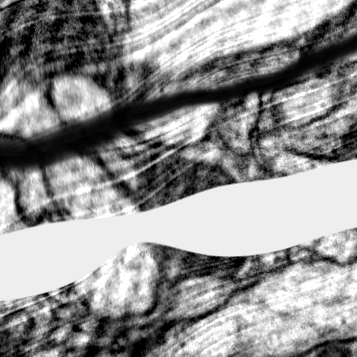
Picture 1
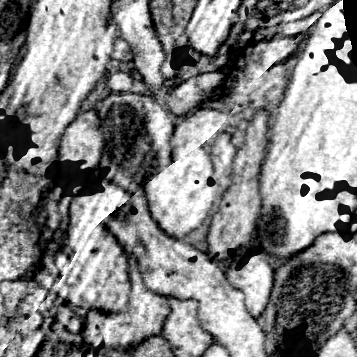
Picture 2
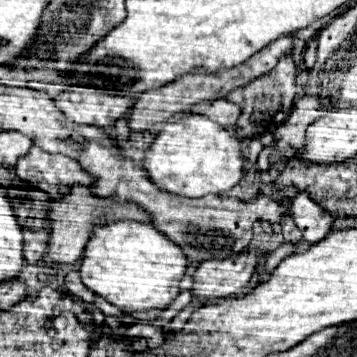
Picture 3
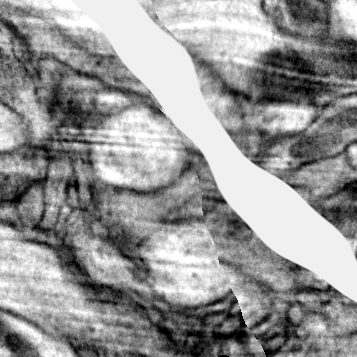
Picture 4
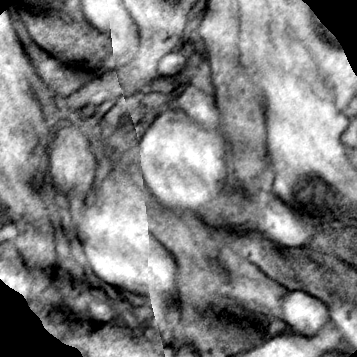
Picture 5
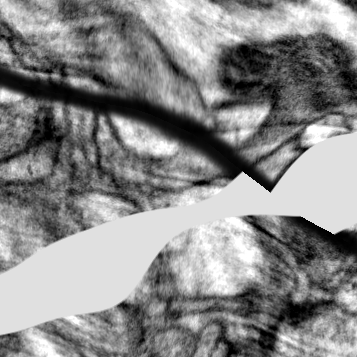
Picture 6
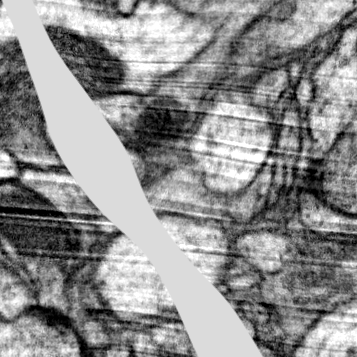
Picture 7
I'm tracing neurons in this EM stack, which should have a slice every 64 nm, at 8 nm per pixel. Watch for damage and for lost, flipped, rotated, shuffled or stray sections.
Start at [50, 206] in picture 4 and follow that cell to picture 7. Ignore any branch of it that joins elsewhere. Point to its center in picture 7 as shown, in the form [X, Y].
[289, 137]

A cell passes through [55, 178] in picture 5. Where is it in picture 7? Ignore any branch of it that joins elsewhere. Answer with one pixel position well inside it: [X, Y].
[266, 251]

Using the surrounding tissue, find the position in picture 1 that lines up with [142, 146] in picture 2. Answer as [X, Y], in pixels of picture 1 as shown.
[192, 175]

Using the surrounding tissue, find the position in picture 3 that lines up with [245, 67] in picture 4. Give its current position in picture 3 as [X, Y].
[142, 70]

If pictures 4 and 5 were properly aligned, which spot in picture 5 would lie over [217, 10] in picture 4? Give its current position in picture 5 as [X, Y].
[305, 101]

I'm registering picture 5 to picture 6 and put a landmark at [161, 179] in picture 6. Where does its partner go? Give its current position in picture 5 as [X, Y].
[131, 162]

